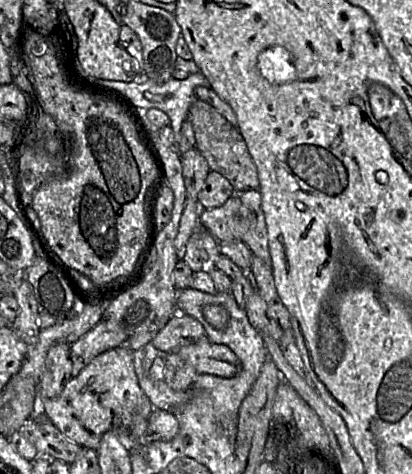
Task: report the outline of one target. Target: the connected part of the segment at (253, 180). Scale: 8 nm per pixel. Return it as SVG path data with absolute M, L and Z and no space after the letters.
M200 99L191 104L187 119L193 126L195 148L207 160L210 170L225 177L234 191L258 190L257 168L238 129L233 127L213 106Z

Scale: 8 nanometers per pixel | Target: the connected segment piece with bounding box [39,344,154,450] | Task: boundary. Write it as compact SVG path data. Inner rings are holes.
M123 344L92 359L77 375L71 377L57 397L39 398L39 410L68 440L82 448L97 450L103 434L112 431L131 450L133 415L138 412L148 418L154 407L139 386L133 363L133 350Z

